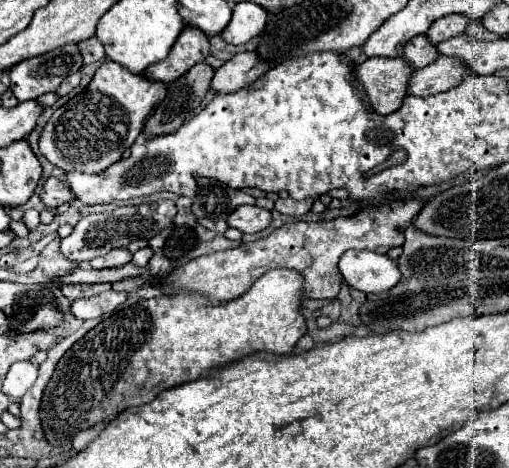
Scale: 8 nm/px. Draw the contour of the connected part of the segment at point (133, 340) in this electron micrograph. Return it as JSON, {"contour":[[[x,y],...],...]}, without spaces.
{"contour":[[[274,269],[274,271],[268,271],[264,273],[260,279],[254,281],[254,285],[244,293],[240,295],[238,299],[230,299],[230,301],[222,301],[222,303],[216,303],[212,305],[202,293],[180,293],[180,295],[160,295],[160,297],[152,297],[152,299],[142,299],[130,307],[124,307],[120,311],[116,311],[114,315],[110,315],[108,319],[104,319],[100,325],[96,325],[92,331],[88,331],[78,343],[74,343],[74,347],[60,359],[56,371],[54,371],[54,377],[50,379],[46,391],[44,391],[44,397],[42,397],[42,407],[40,407],[40,417],[42,417],[42,425],[44,425],[44,431],[46,431],[46,439],[50,445],[68,445],[72,441],[72,437],[82,431],[82,429],[88,429],[92,425],[96,425],[98,421],[106,419],[106,417],[116,417],[118,413],[122,413],[124,409],[132,407],[132,405],[142,405],[142,403],[150,403],[162,389],[170,389],[174,385],[182,385],[182,383],[188,383],[188,381],[194,381],[196,377],[204,377],[206,371],[210,371],[212,367],[220,367],[220,365],[226,365],[226,363],[232,363],[244,355],[250,355],[254,351],[268,351],[268,353],[278,353],[278,355],[284,355],[284,353],[290,353],[294,349],[294,345],[298,343],[298,339],[302,335],[306,335],[306,319],[302,315],[302,301],[306,297],[302,297],[302,291],[304,291],[304,281],[302,281],[302,273],[294,271],[294,269]]]}

